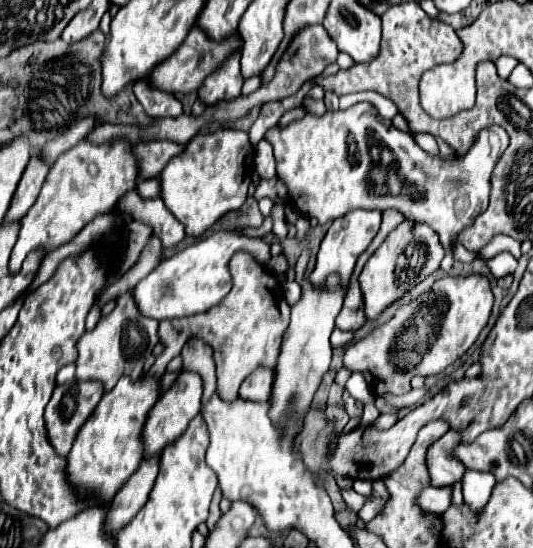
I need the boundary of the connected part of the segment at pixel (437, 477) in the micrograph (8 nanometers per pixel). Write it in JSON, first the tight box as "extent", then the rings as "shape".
{"extent":[426,429,464,487],"shape":[[[450,429],[438,443],[430,445],[426,459],[430,471],[430,485],[432,487],[452,487],[464,475],[462,463],[452,459],[452,451],[460,445],[462,433],[458,429]]]}

